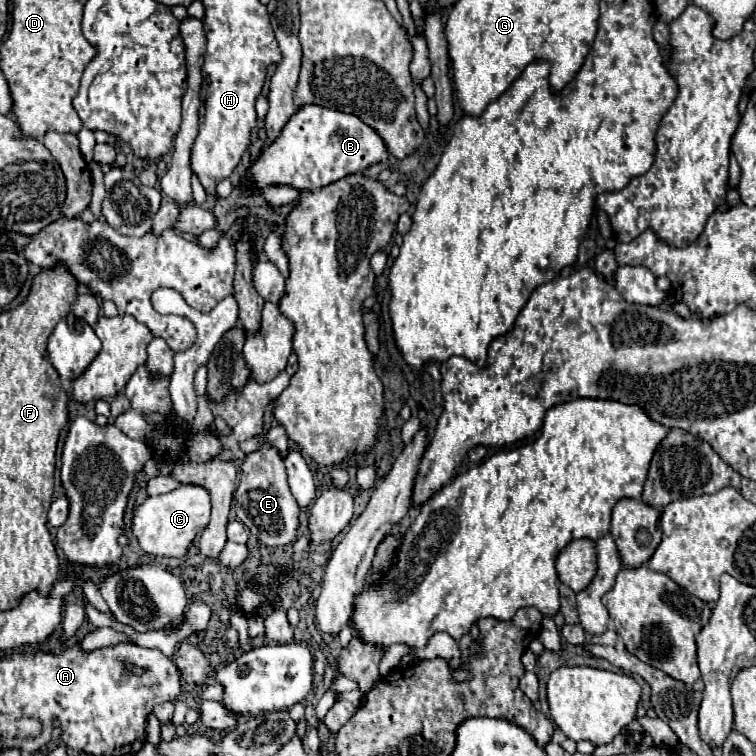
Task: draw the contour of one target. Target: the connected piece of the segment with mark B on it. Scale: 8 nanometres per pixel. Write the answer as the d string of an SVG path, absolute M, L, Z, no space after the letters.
M304 105L290 117L278 139L262 149L240 185L246 189L256 187L260 191L270 185L292 185L298 191L316 191L352 173L362 173L374 163L384 163L386 159L388 151L384 141L356 115L318 105Z

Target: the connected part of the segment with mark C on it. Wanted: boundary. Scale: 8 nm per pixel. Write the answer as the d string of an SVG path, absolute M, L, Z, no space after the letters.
M186 485L166 495L148 497L142 505L138 505L132 517L132 535L144 553L180 559L186 557L198 531L202 531L208 525L208 519L210 519L208 491L198 485Z

